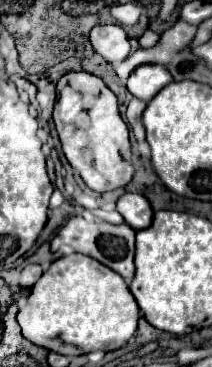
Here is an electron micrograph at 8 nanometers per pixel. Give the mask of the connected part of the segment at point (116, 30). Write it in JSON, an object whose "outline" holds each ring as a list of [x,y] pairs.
{"outline":[[[96,25],[90,31],[90,43],[96,53],[100,53],[108,63],[120,63],[128,57],[130,45],[128,35],[120,25]]]}

